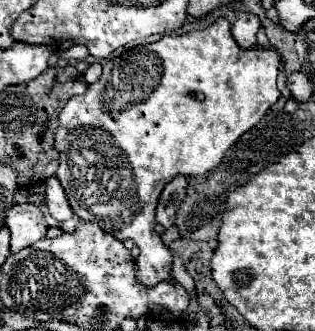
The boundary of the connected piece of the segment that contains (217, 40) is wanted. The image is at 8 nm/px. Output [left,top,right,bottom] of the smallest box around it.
[53,17,281,287]

